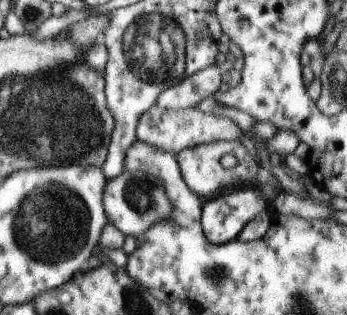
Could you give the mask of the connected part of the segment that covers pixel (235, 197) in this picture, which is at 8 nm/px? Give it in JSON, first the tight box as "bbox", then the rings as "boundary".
{"bbox":[201,185,268,244],"boundary":[[[256,185],[234,188],[203,201],[201,232],[210,244],[229,243],[237,238],[246,222],[265,210],[268,210],[268,202]]]}

